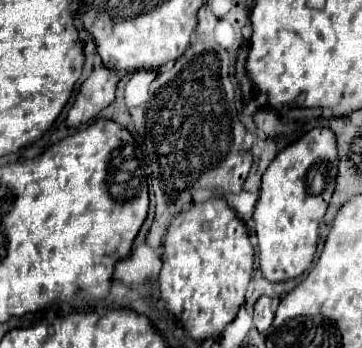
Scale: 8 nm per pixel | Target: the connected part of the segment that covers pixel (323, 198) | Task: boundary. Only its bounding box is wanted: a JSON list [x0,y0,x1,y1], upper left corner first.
[253,128,339,282]

